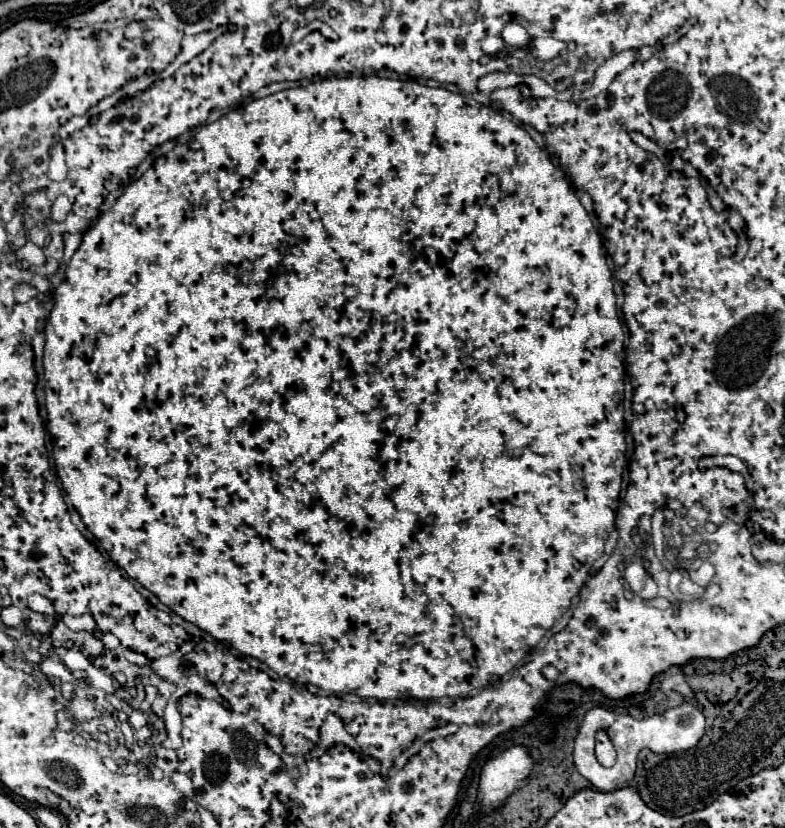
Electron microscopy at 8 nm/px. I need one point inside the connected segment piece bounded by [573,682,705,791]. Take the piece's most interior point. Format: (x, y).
(679, 728)

